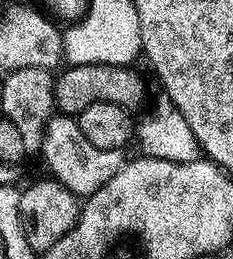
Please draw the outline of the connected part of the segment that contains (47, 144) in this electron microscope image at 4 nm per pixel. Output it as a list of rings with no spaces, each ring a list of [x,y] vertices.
[[[54,116],[44,130],[44,145],[42,159],[48,165],[53,179],[77,196],[87,196],[98,192],[102,184],[106,184],[120,171],[126,158],[119,150],[99,150],[82,136],[82,128],[78,128],[75,117]]]

